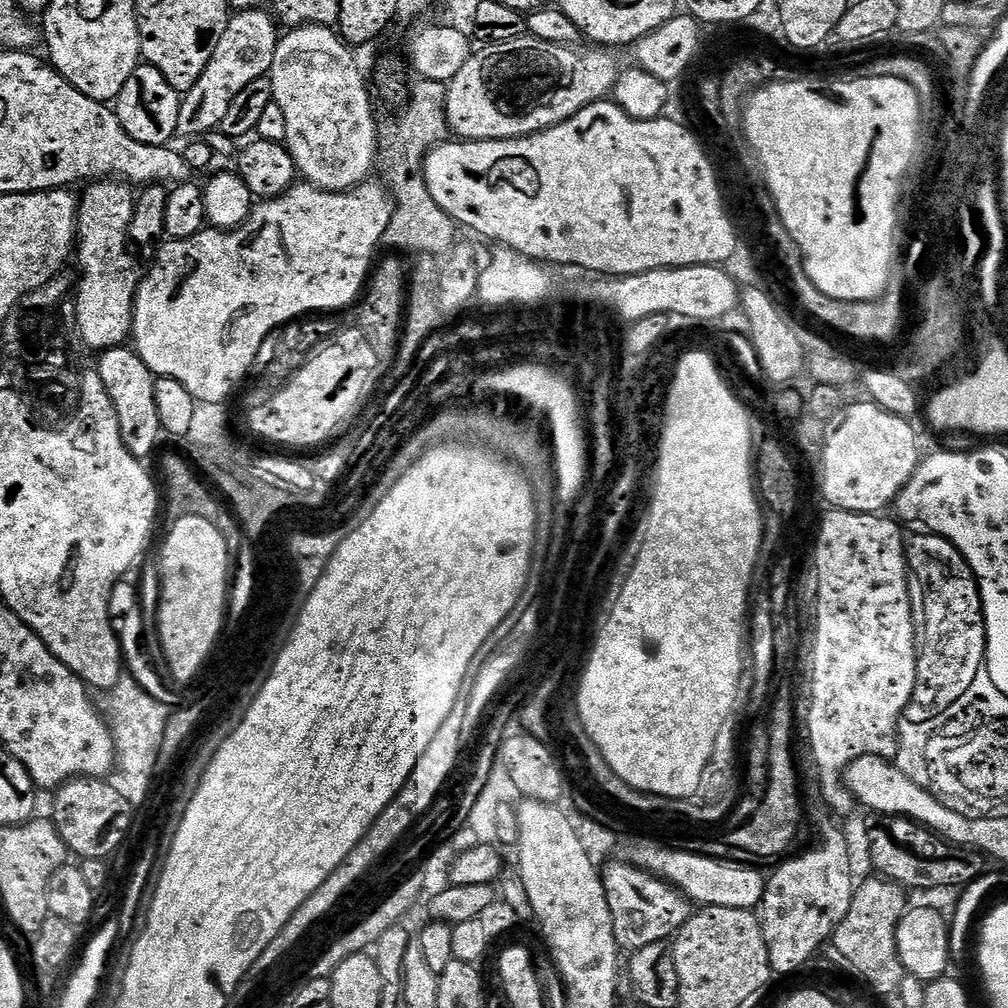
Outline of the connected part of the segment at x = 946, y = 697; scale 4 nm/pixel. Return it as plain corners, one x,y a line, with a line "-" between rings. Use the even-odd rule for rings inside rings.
935,534
924,536
909,535
906,540
908,566
914,580
920,584
923,595
924,615
922,617
922,635
918,640
918,648
922,658
916,662
916,685
914,694
908,703
906,720
909,725
915,721
927,720
949,703
959,705
957,696
971,693
979,672
985,667
984,651
988,649
986,638
986,622
984,621
984,603
980,597
980,586
976,575
966,562
966,558
949,540

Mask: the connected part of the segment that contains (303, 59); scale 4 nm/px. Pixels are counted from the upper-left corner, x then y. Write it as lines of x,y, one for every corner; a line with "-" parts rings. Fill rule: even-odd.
306,24
303,28
285,31
279,37
270,71
272,98
275,104
282,106
282,115
286,117
284,144
294,158
296,171
307,183
328,192
346,192
358,187
371,177
368,175
372,167
378,164
378,116
372,113
372,96
352,52
331,27

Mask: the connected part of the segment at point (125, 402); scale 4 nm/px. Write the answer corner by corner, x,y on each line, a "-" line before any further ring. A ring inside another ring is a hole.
131,347
110,348
99,353
98,371
106,386
106,394
110,394
110,402
114,402
114,410
118,410
118,426
122,430
122,438
126,446
140,460
147,461
148,455
160,444
162,429
158,418
158,405
154,402
154,386
157,377
142,362
142,358

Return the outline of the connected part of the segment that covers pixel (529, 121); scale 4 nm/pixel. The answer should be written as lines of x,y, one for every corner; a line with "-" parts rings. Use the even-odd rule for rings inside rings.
522,35
518,38
510,38
510,42
498,42
497,44
484,44
477,47
472,53
472,57
466,62
466,66
462,66
462,70
458,70
458,74
454,74
452,80
447,81
447,90
445,100
445,118
448,120
448,127
461,141
471,142
473,140
516,140
519,136
533,136
536,132
545,132
548,128
558,126
562,122
566,122
570,118
574,118
574,114
578,114
586,106
601,103
613,91
618,75
618,65
616,60
611,56
609,49
604,46
596,46
591,50
593,52
579,52
579,47
571,44
555,44
554,42
546,42
542,38
534,38
530,35

